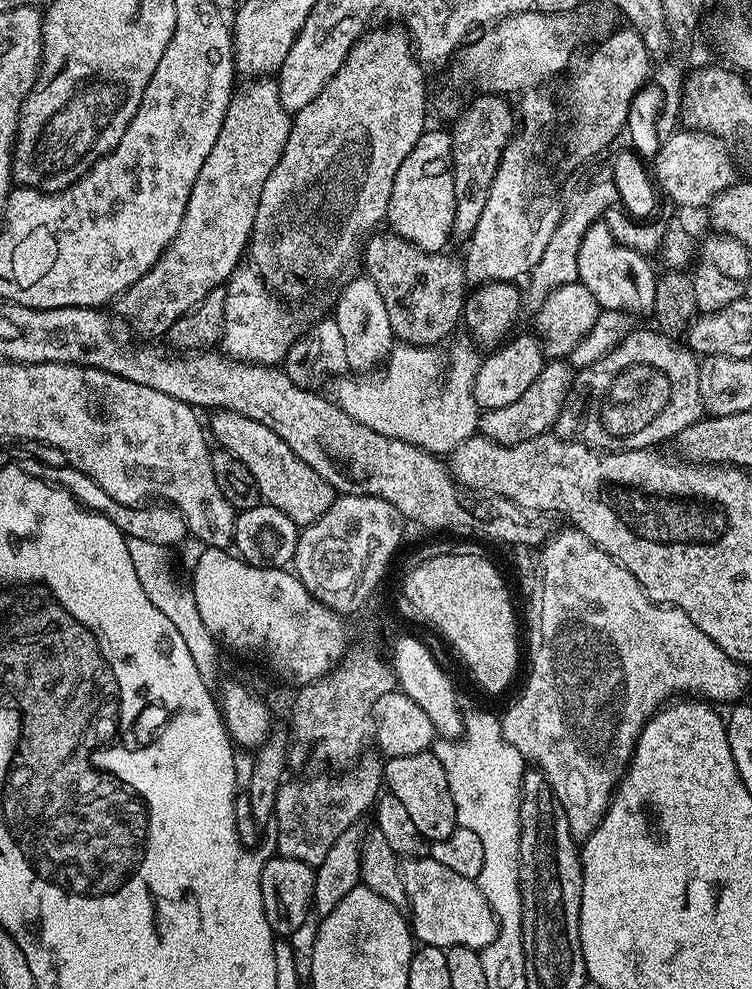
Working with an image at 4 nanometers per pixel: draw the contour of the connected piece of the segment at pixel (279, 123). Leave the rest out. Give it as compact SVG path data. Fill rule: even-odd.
M252 78L233 91L232 101L228 107L226 118L222 122L222 130L218 134L218 142L214 142L214 150L202 162L202 170L198 170L198 178L194 182L194 190L190 190L190 202L186 202L186 214L174 242L154 262L154 266L134 286L125 290L119 297L118 309L121 317L130 321L131 327L144 338L160 338L193 308L210 290L227 285L233 272L241 267L240 255L245 255L248 242L252 238L254 218L258 214L258 202L262 198L262 186L266 186L266 178L278 166L282 158L282 150L286 150L286 138L290 138L292 116L280 101L280 85L272 78Z

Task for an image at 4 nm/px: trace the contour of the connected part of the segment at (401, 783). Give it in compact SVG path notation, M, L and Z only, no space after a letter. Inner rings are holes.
M435 751L389 756L383 761L383 766L383 787L392 792L398 802L402 802L403 808L410 813L410 819L418 829L418 834L422 834L428 842L450 838L458 827L456 807L450 794L450 782L446 782L446 770Z

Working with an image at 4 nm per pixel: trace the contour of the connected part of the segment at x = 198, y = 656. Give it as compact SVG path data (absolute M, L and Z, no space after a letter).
M128 538L127 550L133 561L134 570L137 571L138 582L141 583L142 590L146 593L146 598L149 598L150 602L154 603L154 606L174 623L179 634L185 639L186 648L194 661L194 666L198 669L198 674L201 675L208 689L215 689L220 678L218 674L218 650L220 651L220 648L203 625L192 592L185 585L178 587L172 578L168 560L169 551L158 546L157 543L143 541L142 538Z

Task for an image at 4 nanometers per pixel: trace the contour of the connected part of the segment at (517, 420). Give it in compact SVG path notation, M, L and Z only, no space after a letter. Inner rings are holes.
M562 358L547 361L538 378L516 402L509 406L485 409L481 413L479 433L500 445L517 445L518 442L529 441L530 438L549 433L555 427L571 393L573 379L574 370L569 361Z

